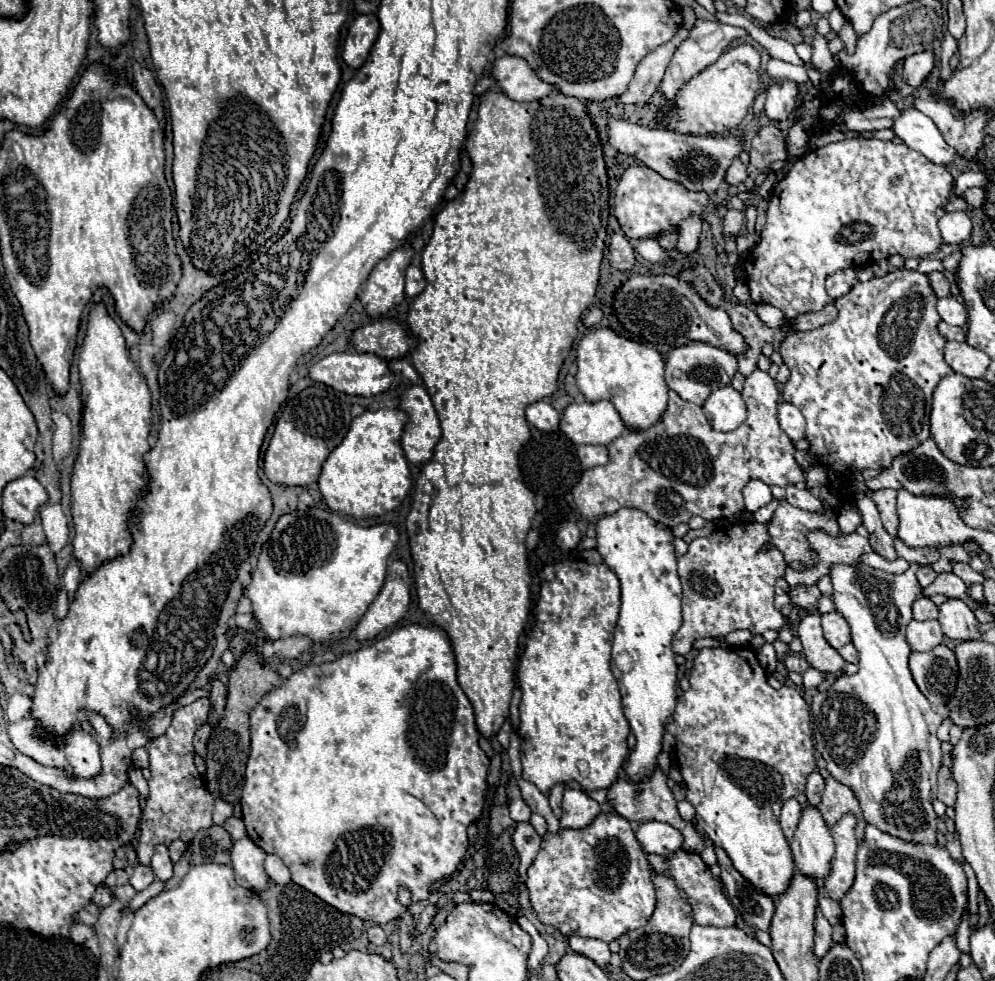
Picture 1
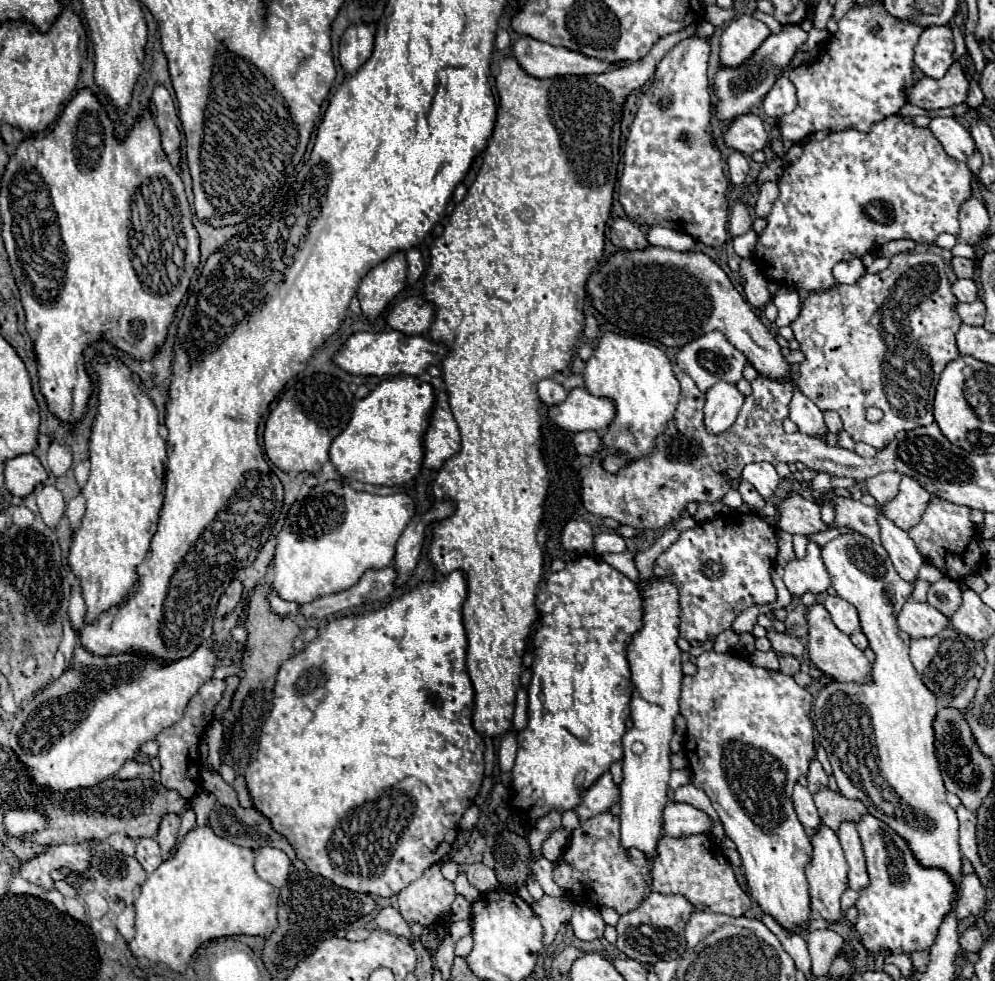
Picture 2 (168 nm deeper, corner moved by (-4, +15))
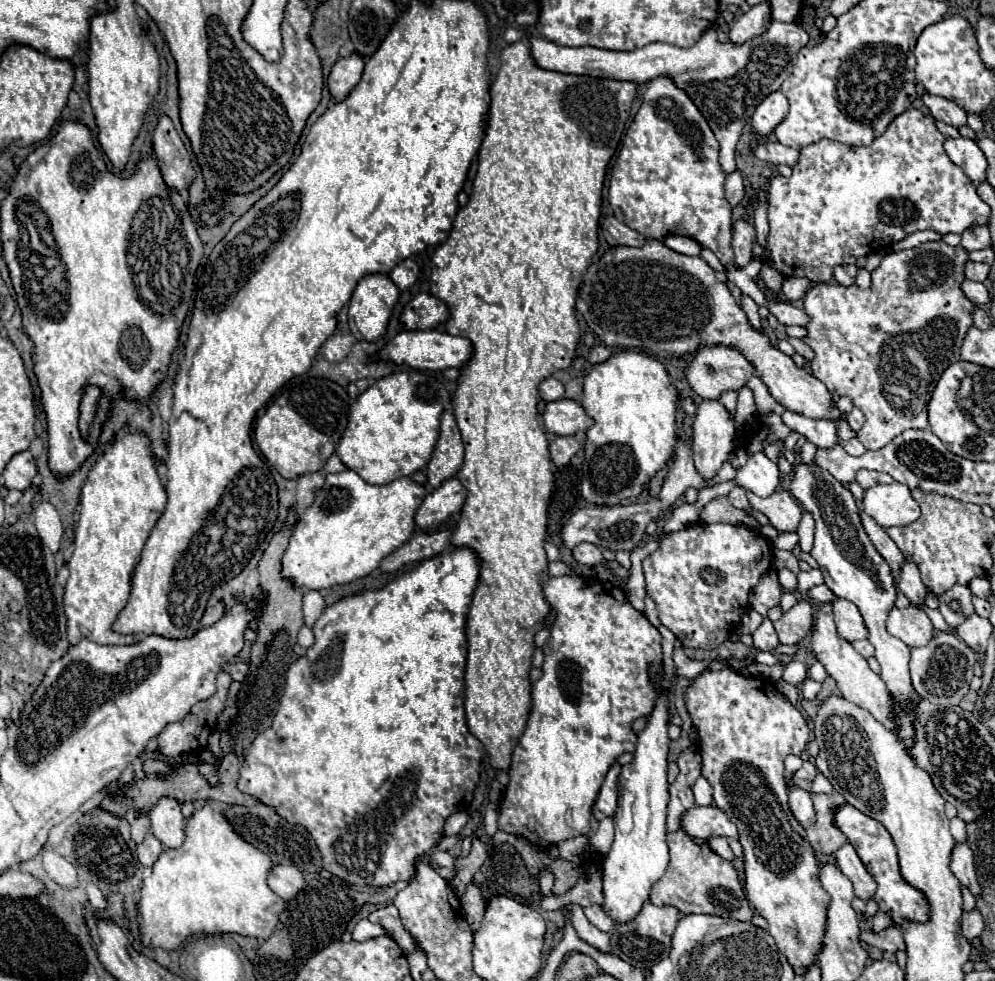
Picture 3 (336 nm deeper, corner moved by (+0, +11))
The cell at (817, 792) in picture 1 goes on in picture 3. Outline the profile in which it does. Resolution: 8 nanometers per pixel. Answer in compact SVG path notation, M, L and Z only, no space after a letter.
M806 761L794 775L792 775L792 783L798 785L800 789L812 789L812 781L816 777L816 765Z

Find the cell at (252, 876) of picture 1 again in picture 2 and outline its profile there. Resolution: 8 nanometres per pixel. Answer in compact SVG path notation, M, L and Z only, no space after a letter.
M262 847L256 851L256 873L274 887L284 887L288 883L292 861L288 855L274 847Z

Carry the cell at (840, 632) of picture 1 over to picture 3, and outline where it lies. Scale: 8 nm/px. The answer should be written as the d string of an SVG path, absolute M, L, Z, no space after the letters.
M834 599L832 611L834 611L838 635L842 635L848 641L856 641L856 639L866 637L866 625L864 625L862 615L854 603L850 603L846 599Z

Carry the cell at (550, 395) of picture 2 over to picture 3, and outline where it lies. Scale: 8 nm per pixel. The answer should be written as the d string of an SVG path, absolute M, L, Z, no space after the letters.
M546 377L546 379L540 383L538 391L540 391L540 397L542 397L544 401L556 401L556 399L562 399L562 397L564 397L564 387L562 387L562 383L560 383L558 379L554 379L554 377Z

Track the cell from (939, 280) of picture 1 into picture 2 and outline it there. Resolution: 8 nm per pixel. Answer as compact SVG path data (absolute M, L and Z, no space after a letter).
M954 257L952 259L952 267L958 279L974 279L976 277L976 265L972 259L964 259L964 257Z

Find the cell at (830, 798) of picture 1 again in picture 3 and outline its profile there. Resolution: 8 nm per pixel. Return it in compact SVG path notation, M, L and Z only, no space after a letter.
M840 793L812 794L814 809L816 809L816 823L808 827L808 841L816 853L834 855L840 845L844 845L844 833L834 825L834 811L842 807L846 801Z

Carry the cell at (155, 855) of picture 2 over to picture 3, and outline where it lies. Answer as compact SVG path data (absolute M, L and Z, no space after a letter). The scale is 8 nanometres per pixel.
M146 835L146 839L144 839L144 841L138 845L138 849L136 849L138 861L140 861L144 867L152 867L160 853L162 853L162 845L160 845L160 841L156 841L156 837L152 837L152 835Z

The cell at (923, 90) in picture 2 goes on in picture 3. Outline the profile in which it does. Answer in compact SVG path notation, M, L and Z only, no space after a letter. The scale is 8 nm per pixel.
M928 91L922 93L920 99L928 107L928 111L934 119L940 119L952 127L960 127L966 123L966 111L958 103L944 99L944 97L938 97L938 95L932 95Z

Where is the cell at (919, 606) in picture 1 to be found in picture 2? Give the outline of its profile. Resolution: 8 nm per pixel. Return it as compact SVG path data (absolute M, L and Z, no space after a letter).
M942 577L938 583L930 585L928 589L928 603L934 605L946 617L952 617L952 613L956 613L960 601L962 601L962 589L958 581L950 577Z

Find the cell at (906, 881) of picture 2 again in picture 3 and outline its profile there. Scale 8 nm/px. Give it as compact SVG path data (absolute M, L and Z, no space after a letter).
M844 805L844 807L836 809L836 825L842 829L842 833L846 835L846 839L854 845L854 849L856 849L858 857L862 859L862 863L866 865L868 873L878 883L878 889L876 889L876 893L872 897L878 903L878 911L890 913L892 925L898 925L898 927L904 921L910 921L910 923L928 923L930 921L928 899L926 899L926 895L922 891L918 891L916 887L908 885L902 879L898 857L896 857L896 849L894 849L890 833L878 821L874 821L868 815L860 813L852 805Z

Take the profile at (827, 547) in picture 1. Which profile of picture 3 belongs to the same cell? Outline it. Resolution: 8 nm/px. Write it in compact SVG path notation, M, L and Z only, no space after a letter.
M776 491L770 497L758 497L754 493L748 493L748 499L750 505L760 513L764 513L778 531L786 533L798 529L798 523L802 519L802 509L788 491Z

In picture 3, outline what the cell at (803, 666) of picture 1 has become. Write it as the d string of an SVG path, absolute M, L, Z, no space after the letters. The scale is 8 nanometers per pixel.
M764 619L762 625L752 633L752 637L754 637L754 647L760 651L774 651L780 645L770 619Z

